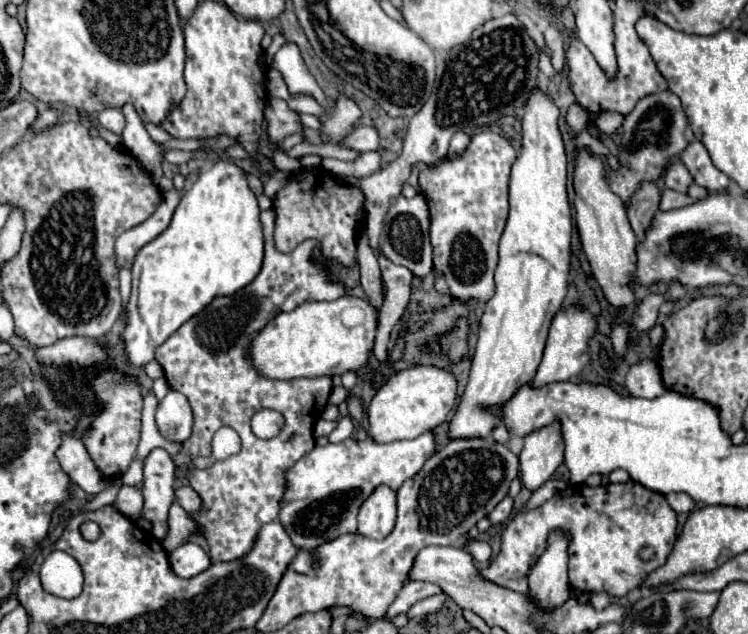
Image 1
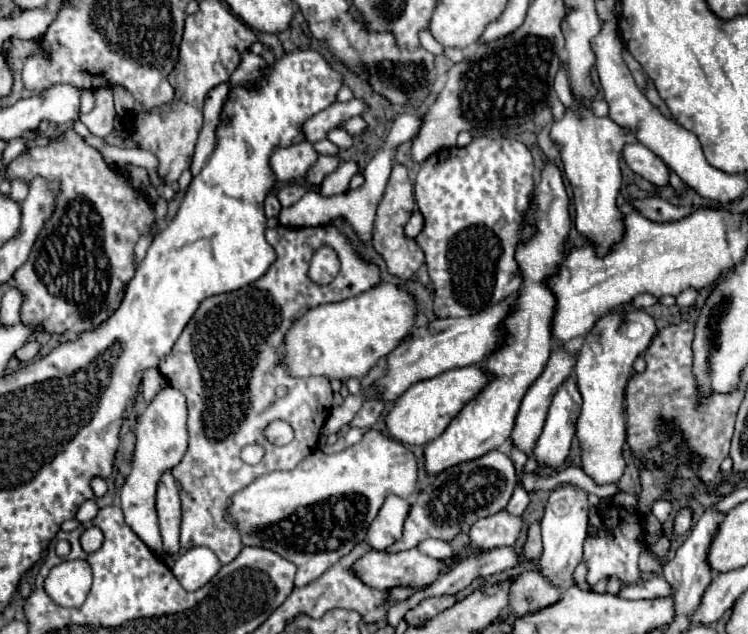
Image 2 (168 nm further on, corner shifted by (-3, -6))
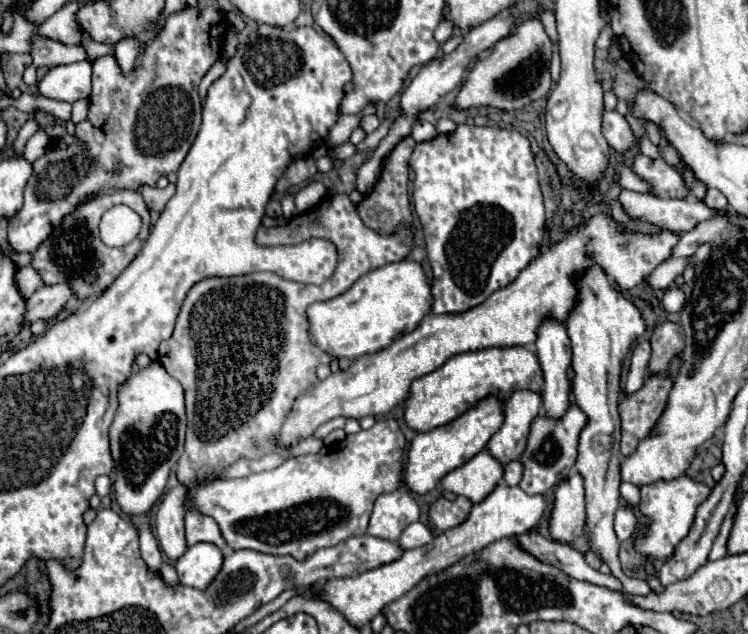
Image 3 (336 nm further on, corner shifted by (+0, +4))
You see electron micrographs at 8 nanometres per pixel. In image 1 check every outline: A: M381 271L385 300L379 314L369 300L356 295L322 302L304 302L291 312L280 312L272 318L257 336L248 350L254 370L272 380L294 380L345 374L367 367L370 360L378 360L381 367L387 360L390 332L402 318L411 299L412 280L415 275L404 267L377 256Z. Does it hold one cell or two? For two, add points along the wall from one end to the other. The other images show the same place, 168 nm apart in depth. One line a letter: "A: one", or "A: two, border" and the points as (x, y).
A: two, border (378, 314), (377, 328), (372, 347), (373, 357)

